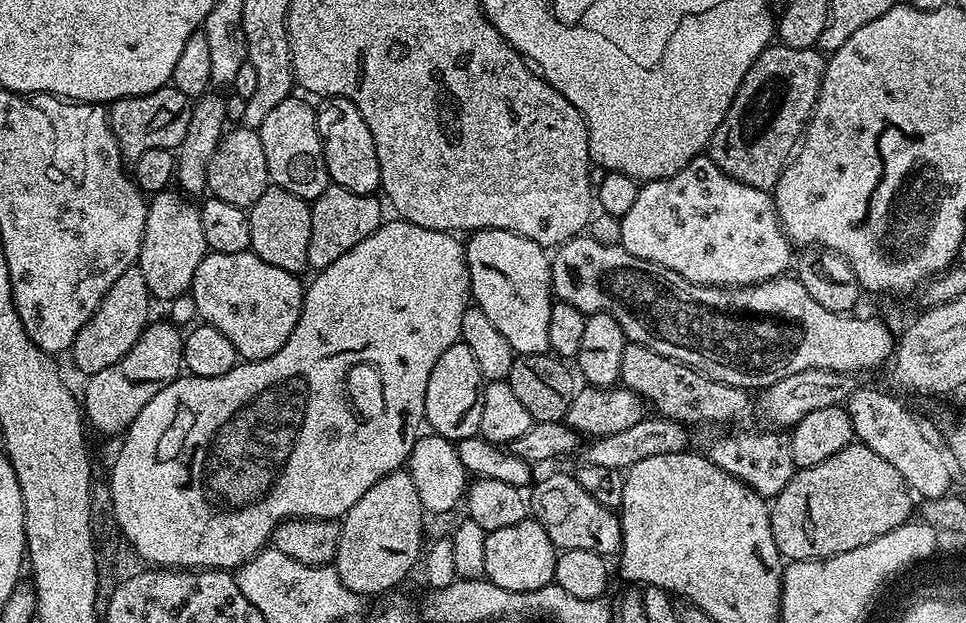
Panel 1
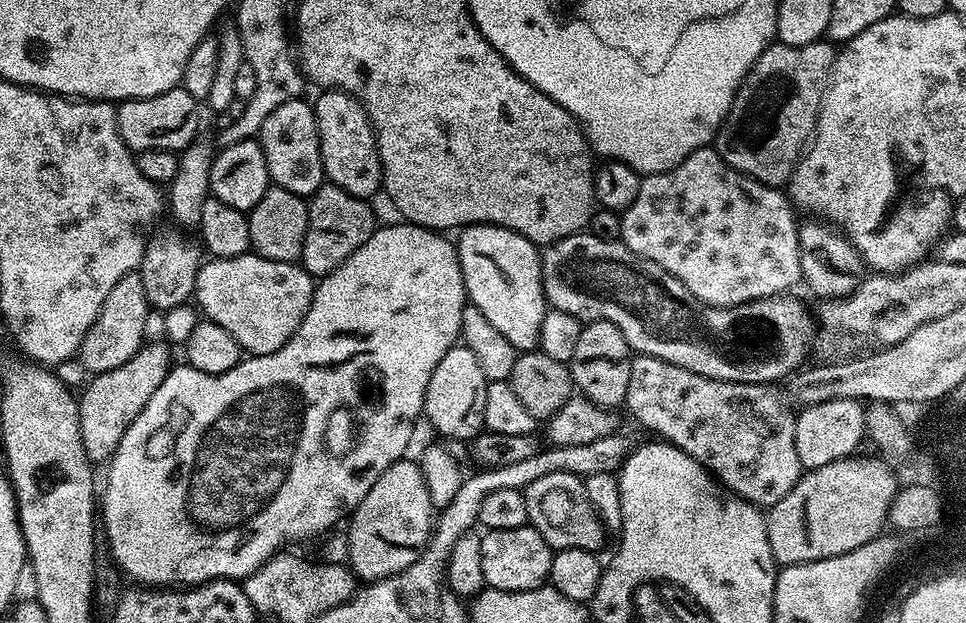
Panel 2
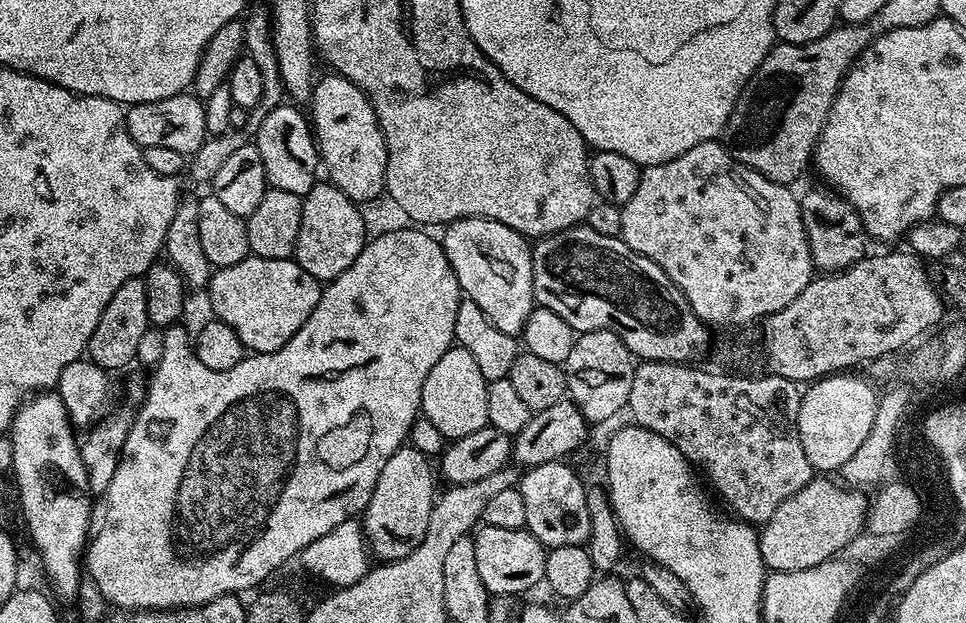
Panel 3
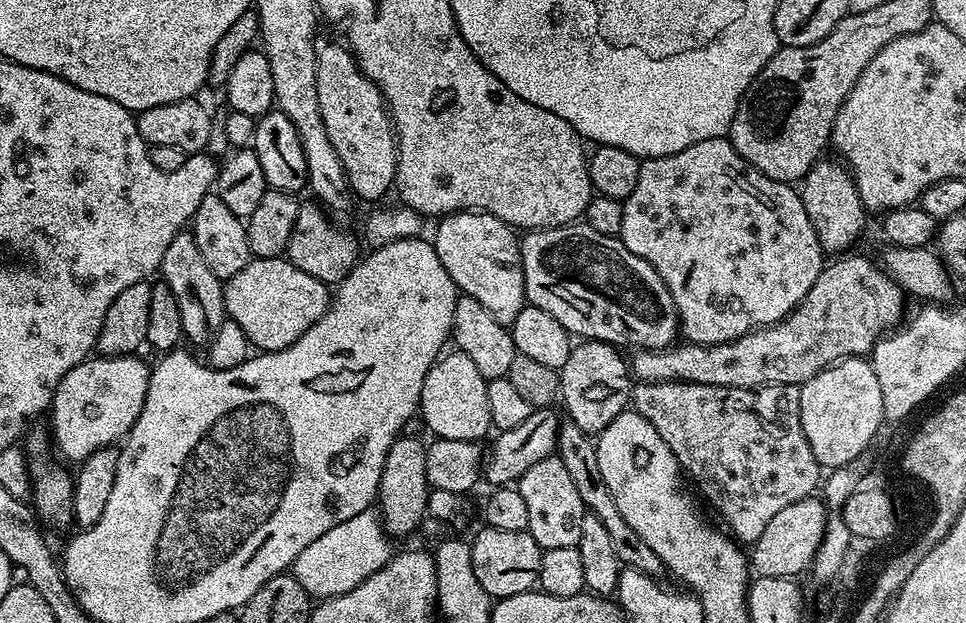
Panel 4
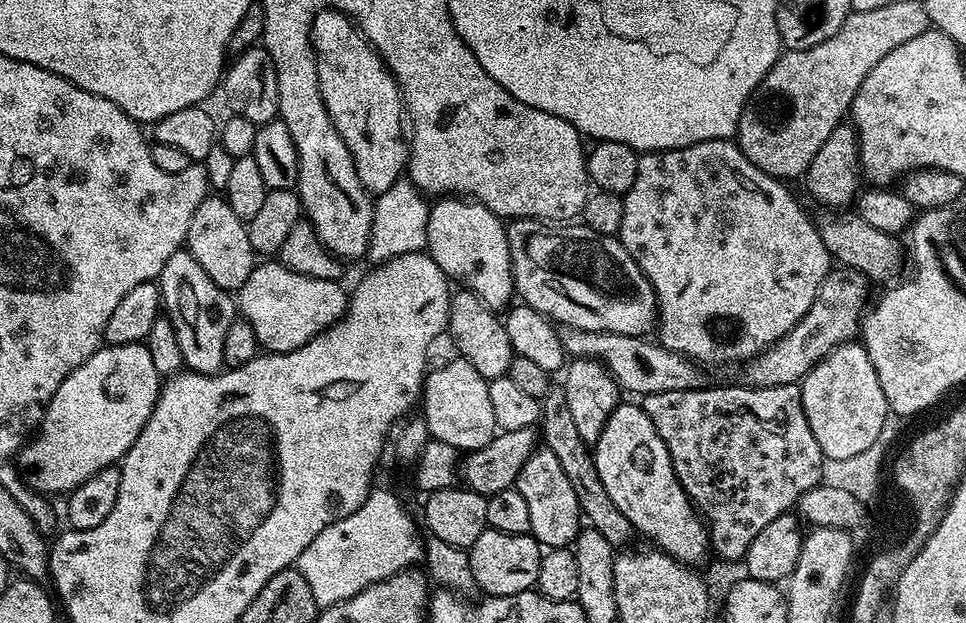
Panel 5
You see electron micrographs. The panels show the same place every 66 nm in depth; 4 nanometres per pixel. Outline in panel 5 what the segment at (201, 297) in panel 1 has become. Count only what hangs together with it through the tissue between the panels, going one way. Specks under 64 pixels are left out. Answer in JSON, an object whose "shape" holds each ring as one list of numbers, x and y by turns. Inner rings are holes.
{"shape":[[260,262,238,289,238,312,254,326,254,334,265,353,298,350,319,332,343,320,349,293,346,288,344,292,342,285,340,280,298,274,279,262]]}

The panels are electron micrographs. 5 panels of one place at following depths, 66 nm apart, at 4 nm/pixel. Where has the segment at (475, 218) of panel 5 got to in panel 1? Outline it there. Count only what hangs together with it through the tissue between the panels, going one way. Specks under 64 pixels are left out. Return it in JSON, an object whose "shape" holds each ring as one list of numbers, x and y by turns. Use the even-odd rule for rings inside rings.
{"shape":[[487,228,481,232,473,232,467,237,464,256,468,260,468,283,470,285,470,296,474,301,475,307,482,310,482,314,486,314,486,318,490,318,490,322,494,322,494,327,506,337,506,342,510,342,512,349,521,356,526,354,542,354,549,351,548,335,550,334,550,310,554,303,552,294,552,261,549,253,538,242,530,242,530,238,522,238,522,234,514,234,510,230,494,230]]}

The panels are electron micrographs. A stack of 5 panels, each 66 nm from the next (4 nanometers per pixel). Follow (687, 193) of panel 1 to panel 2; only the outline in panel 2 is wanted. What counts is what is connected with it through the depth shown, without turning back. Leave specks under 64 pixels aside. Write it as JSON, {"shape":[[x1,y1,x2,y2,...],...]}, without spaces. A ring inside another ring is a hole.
{"shape":[[709,146,694,150,694,154,690,154,690,158,686,158,674,170,641,179,638,198,634,198,632,205,620,217,620,240,634,254,662,266,662,270,666,270,670,274,674,274,674,278,678,278,678,282,682,282,682,286,686,286,694,294,694,298,698,298,703,304,713,304,716,308,733,308,739,304,761,300,767,296,787,293,796,283,798,285,801,283,800,243,798,242,800,229,795,215,797,216,797,213,794,211,791,199,780,188,772,188,757,180,749,180,747,176,731,168,717,154,715,147]]}

